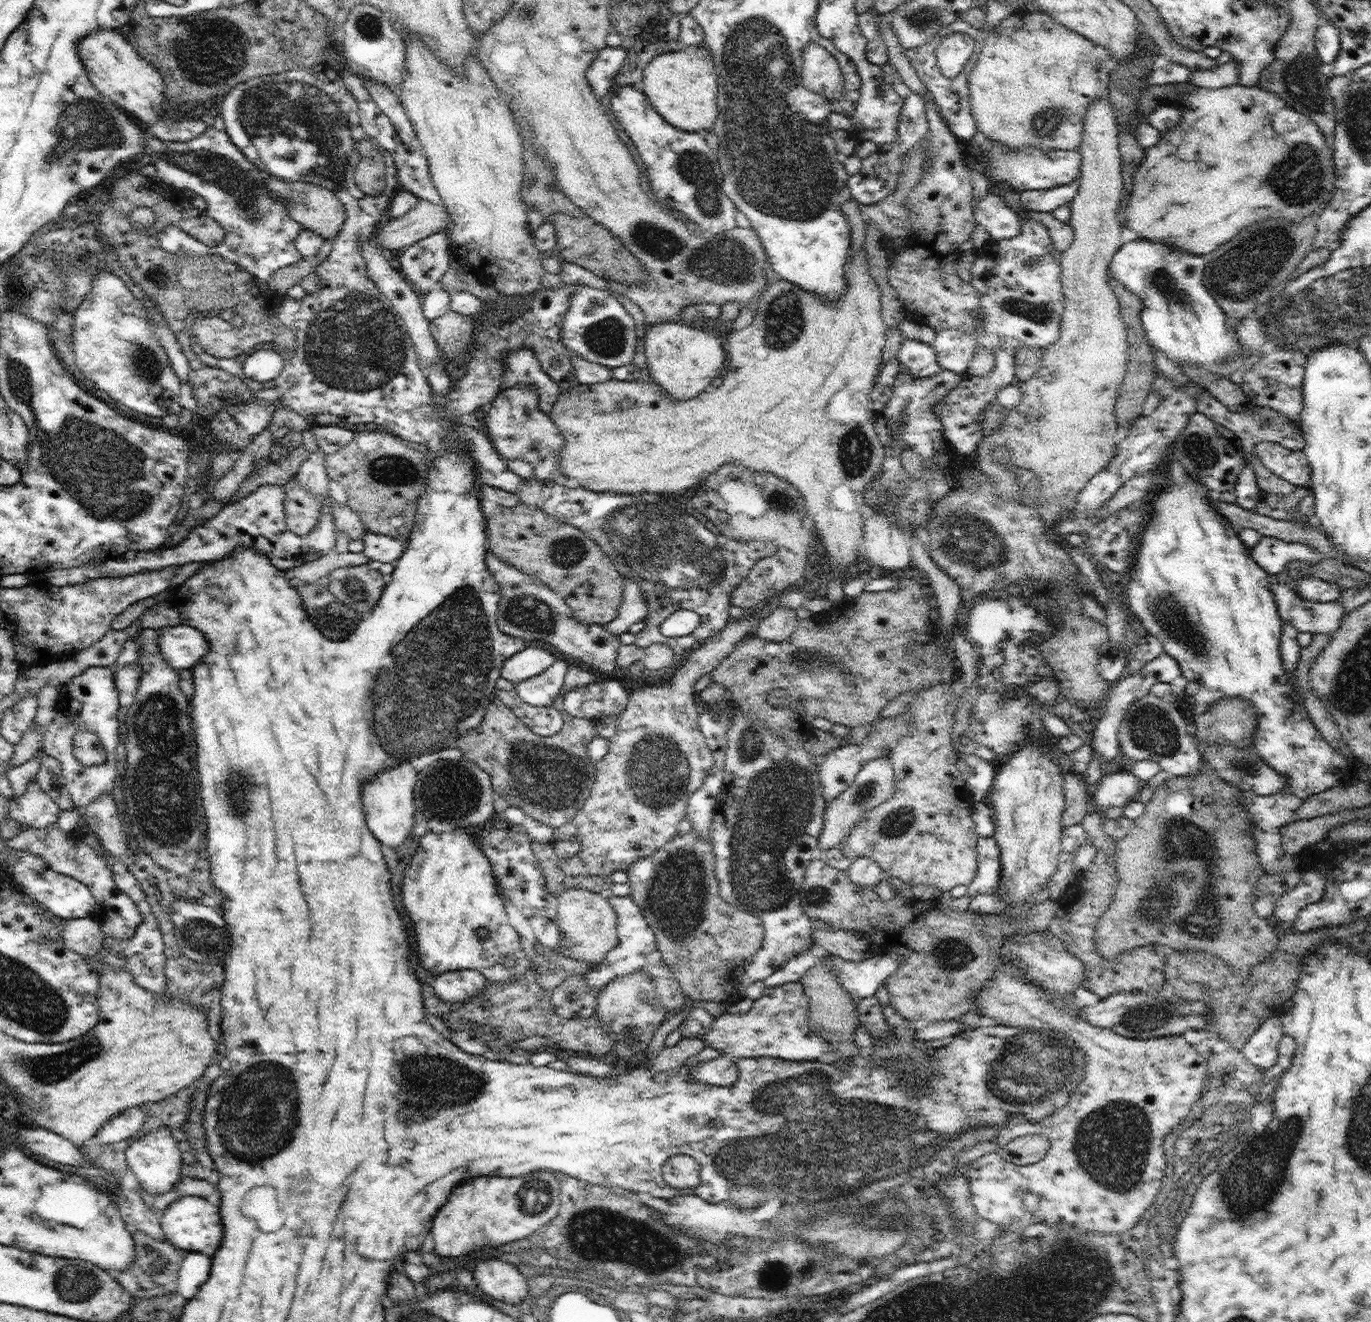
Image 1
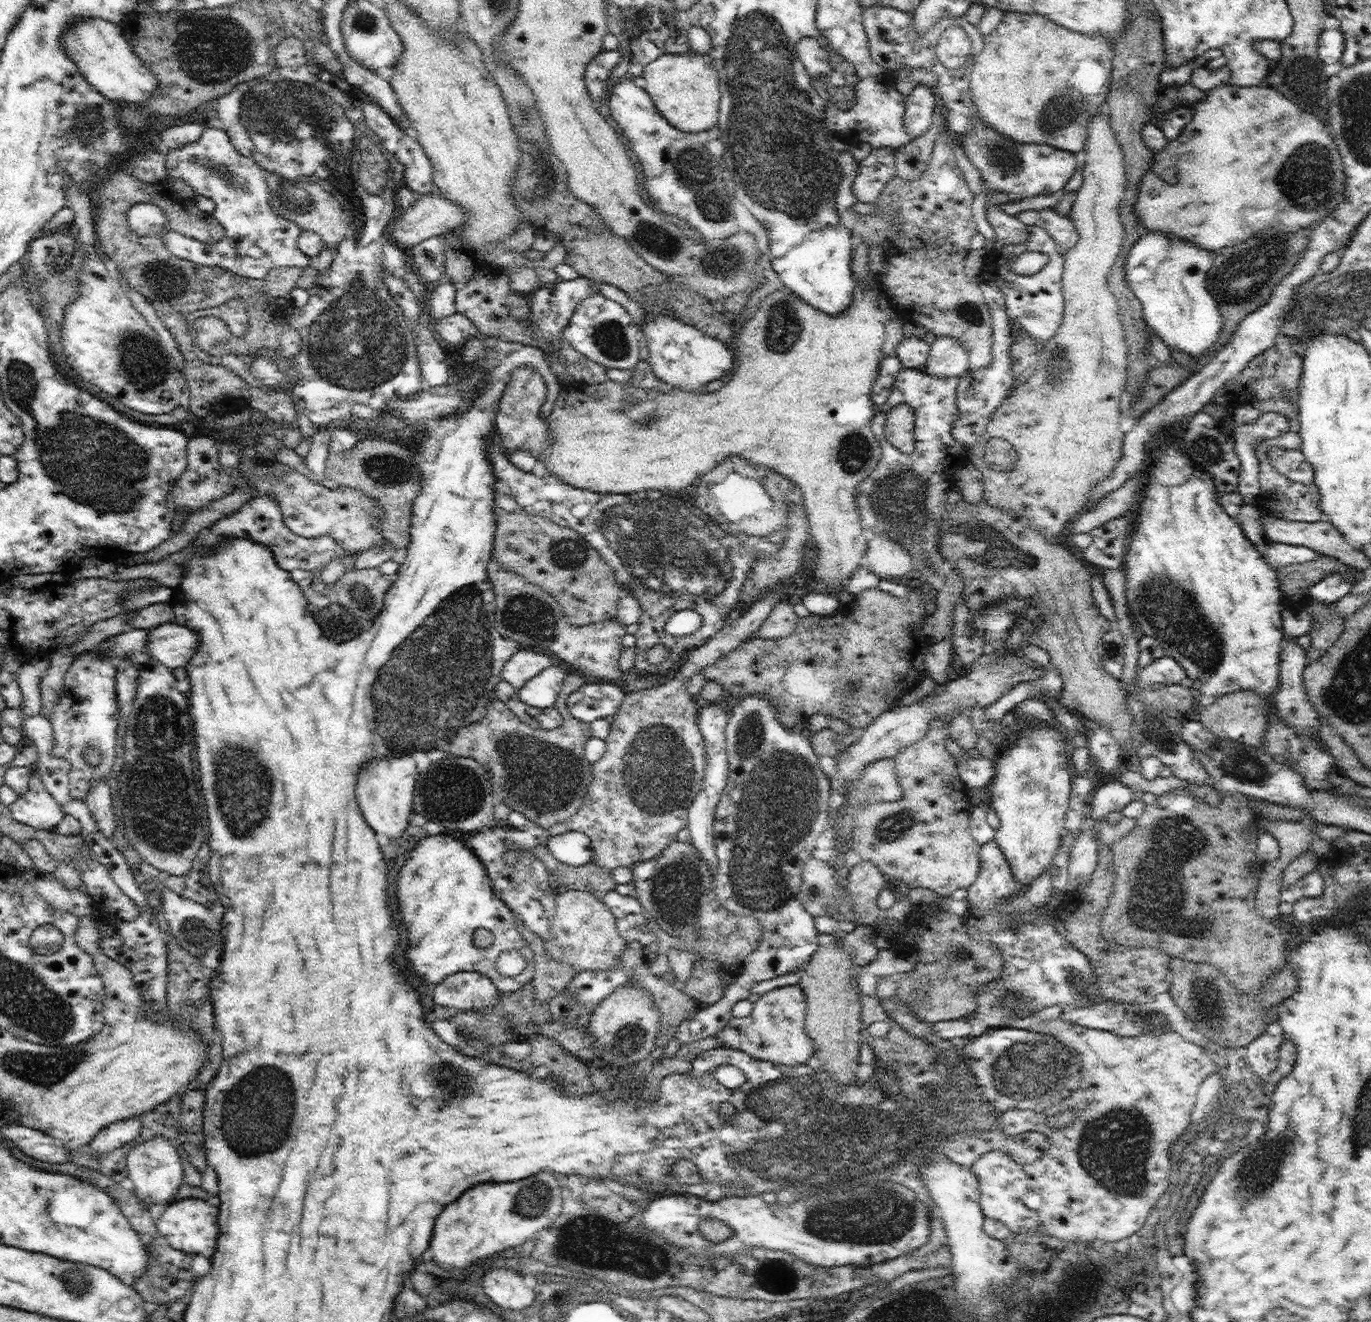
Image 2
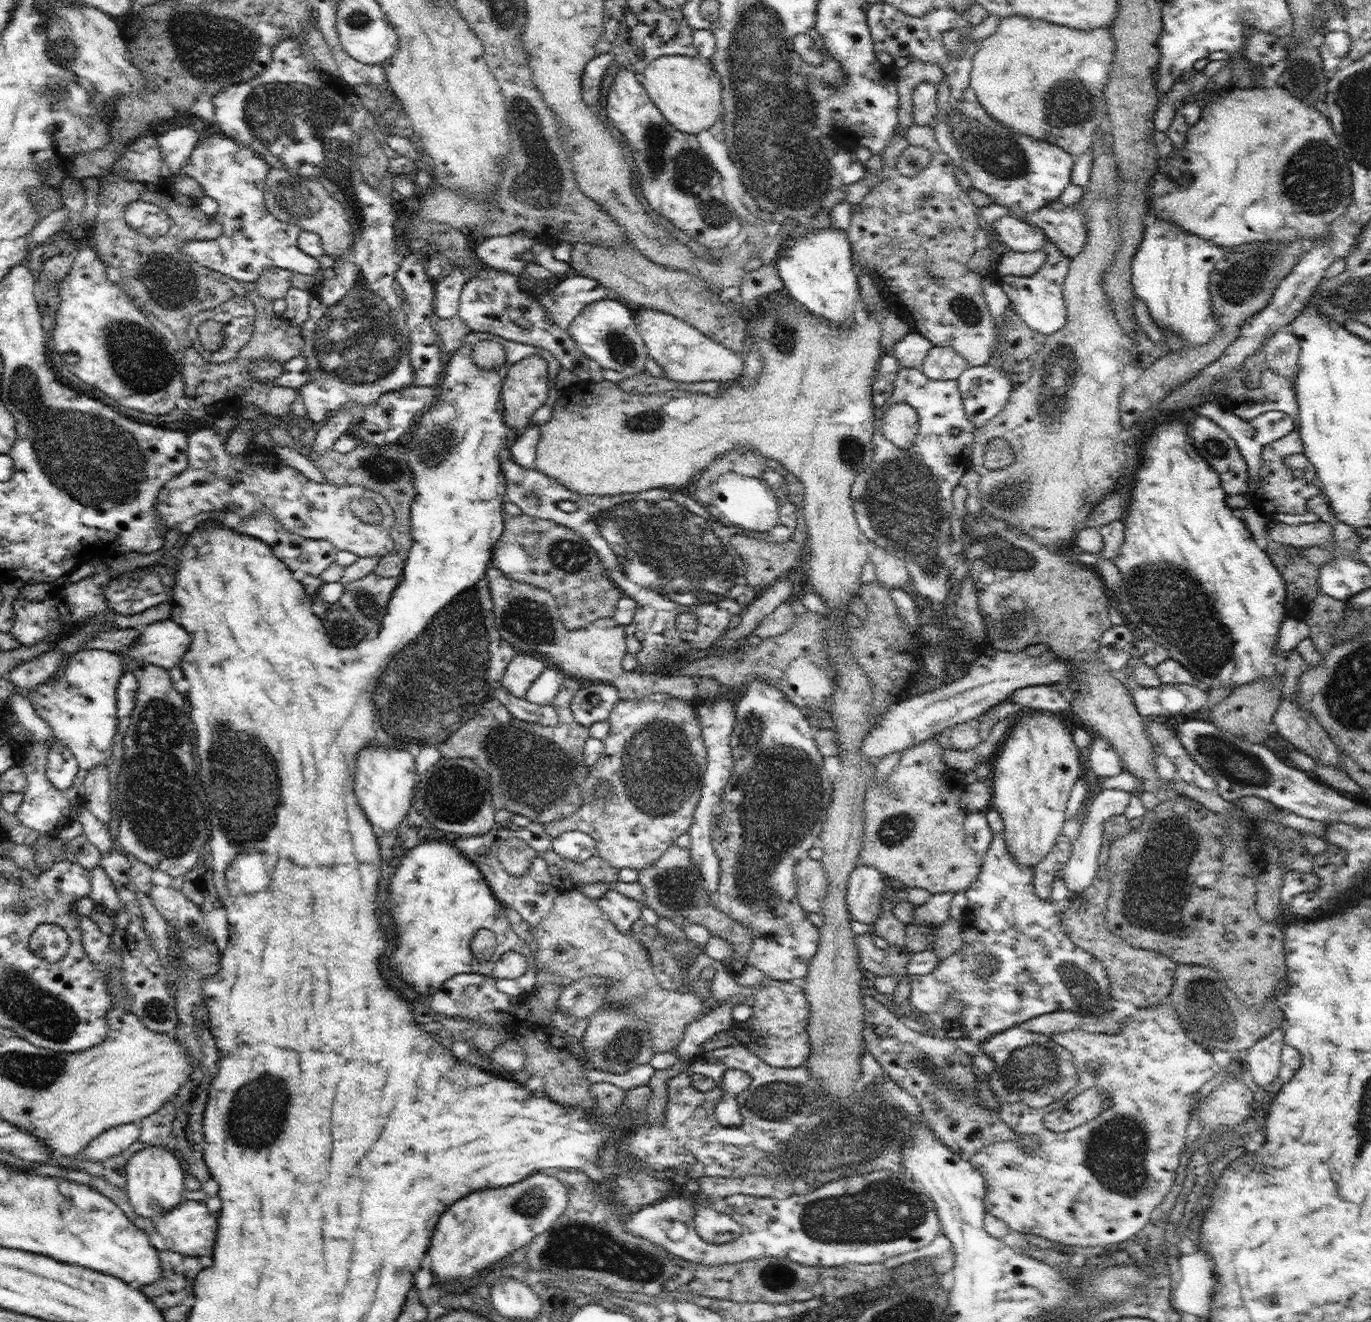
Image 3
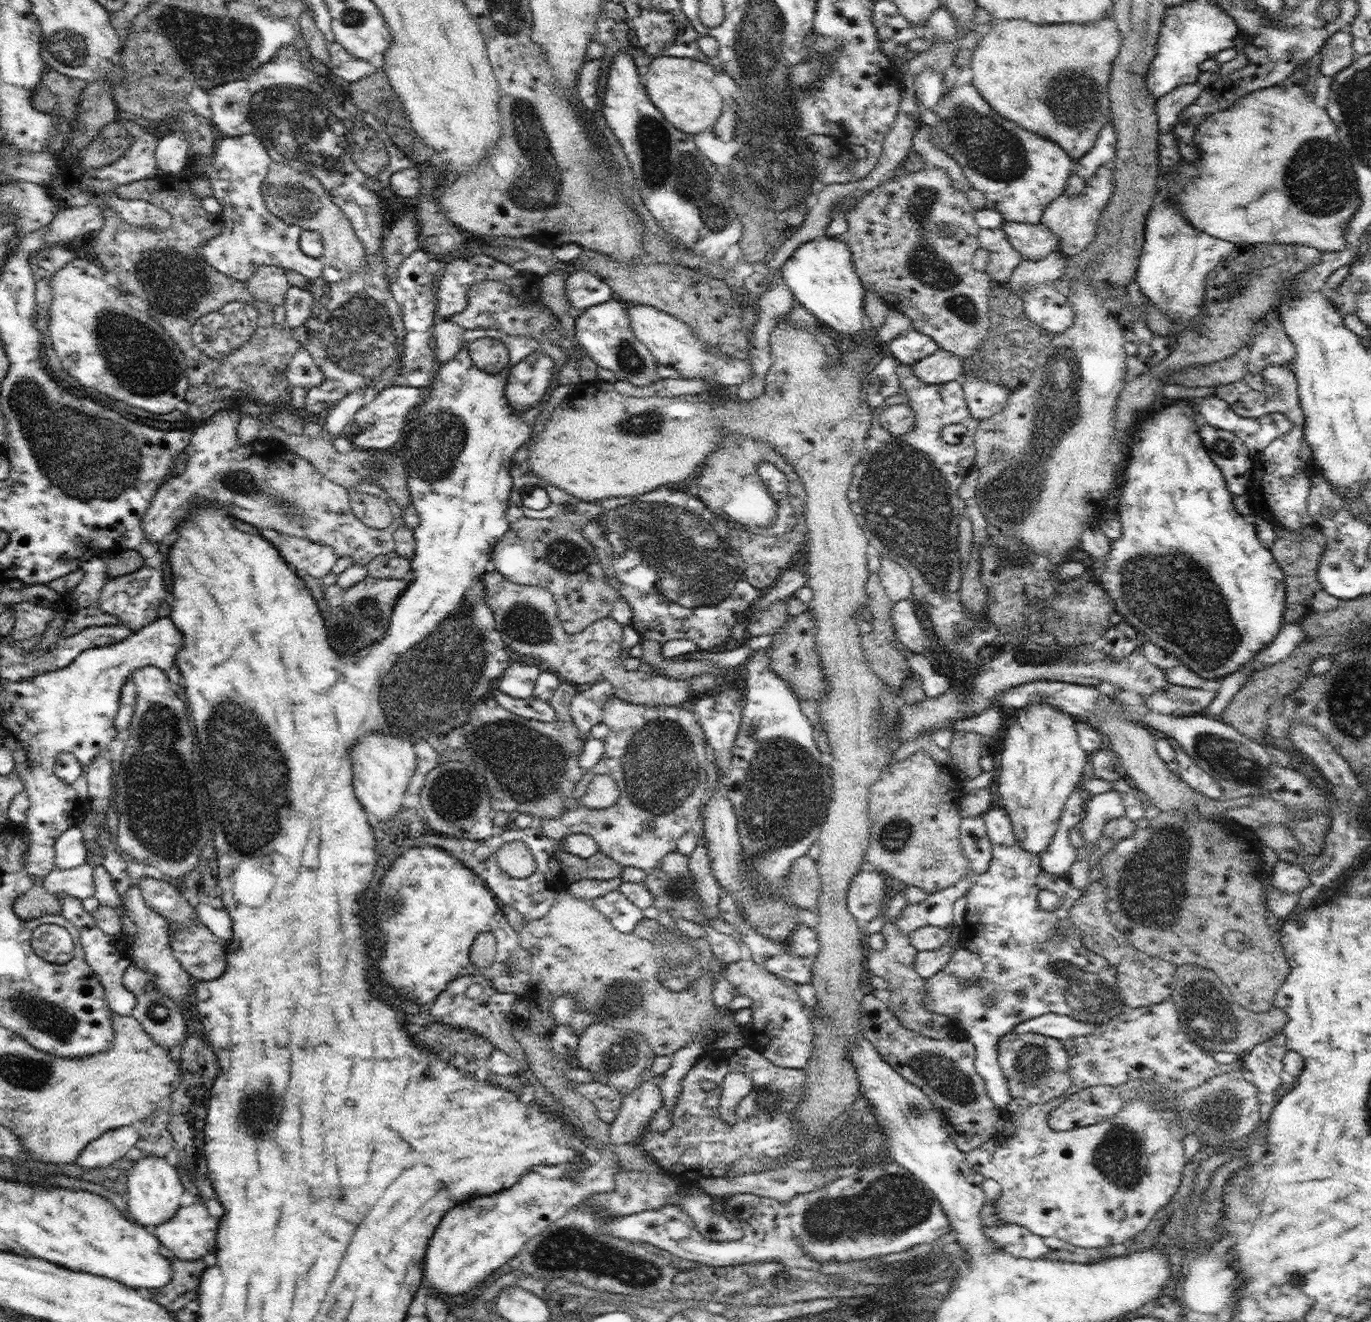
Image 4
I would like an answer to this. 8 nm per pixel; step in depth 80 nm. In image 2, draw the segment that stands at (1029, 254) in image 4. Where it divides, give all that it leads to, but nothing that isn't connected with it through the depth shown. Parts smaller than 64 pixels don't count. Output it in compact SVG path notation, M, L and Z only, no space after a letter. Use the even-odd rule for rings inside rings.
M987 204L987 220L996 233L996 240L1000 245L1022 244L1031 236L1029 225L1018 220L1017 215L1004 212L997 204Z

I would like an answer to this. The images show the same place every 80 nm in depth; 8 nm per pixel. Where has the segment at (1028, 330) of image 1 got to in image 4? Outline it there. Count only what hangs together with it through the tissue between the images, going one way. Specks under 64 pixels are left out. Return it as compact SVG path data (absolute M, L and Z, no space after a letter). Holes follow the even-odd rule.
M1057 250L1056 252L1051 252L1042 260L1033 261L1024 259L1014 269L1009 280L1003 284L1023 300L1025 313L1032 324L1038 326L1040 329L1046 329L1054 335L1070 328L1075 317L1075 312L1070 301L1057 288L1058 282L1060 282L1065 273L1067 258L1068 255ZM1026 285L1030 286L1031 290L1025 290L1024 286ZM940 348L911 367L914 375L926 385L959 380L964 372L962 358Z

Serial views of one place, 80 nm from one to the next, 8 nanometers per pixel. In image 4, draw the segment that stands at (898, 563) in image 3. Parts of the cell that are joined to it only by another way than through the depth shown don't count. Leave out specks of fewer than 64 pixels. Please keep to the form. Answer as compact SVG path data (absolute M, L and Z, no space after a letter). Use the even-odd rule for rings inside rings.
M882 556L881 568L877 573L886 594L892 602L896 603L899 600L906 600L912 596L912 579L906 569L896 561Z

